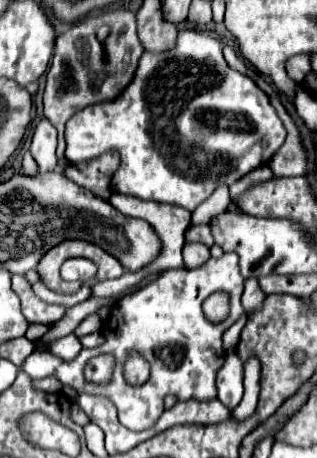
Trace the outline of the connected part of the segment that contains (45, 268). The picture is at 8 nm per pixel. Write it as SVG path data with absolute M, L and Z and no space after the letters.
M63 241L61 245L53 247L51 251L45 253L45 257L39 261L39 275L41 275L41 281L45 281L45 285L49 285L51 289L59 291L59 293L71 293L71 291L77 291L81 287L79 281L75 283L67 283L61 279L59 275L59 269L61 269L61 263L67 259L67 257L81 257L82 241Z

